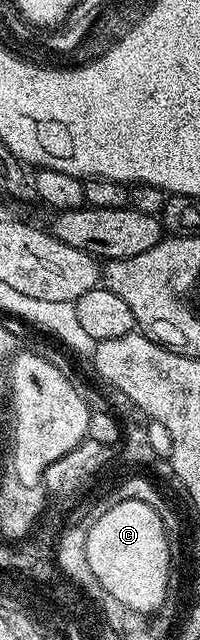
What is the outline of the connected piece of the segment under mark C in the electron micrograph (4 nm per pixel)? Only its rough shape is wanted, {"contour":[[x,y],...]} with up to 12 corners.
{"contour":[[117,502],[85,554],[120,609],[156,613],[173,561],[153,506]]}

